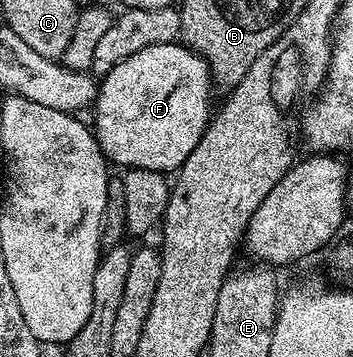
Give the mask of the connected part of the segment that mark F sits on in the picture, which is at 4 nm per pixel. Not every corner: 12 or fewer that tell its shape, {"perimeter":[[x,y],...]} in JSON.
{"perimeter":[[147,46],[100,77],[106,161],[176,173],[211,119],[208,62]]}

